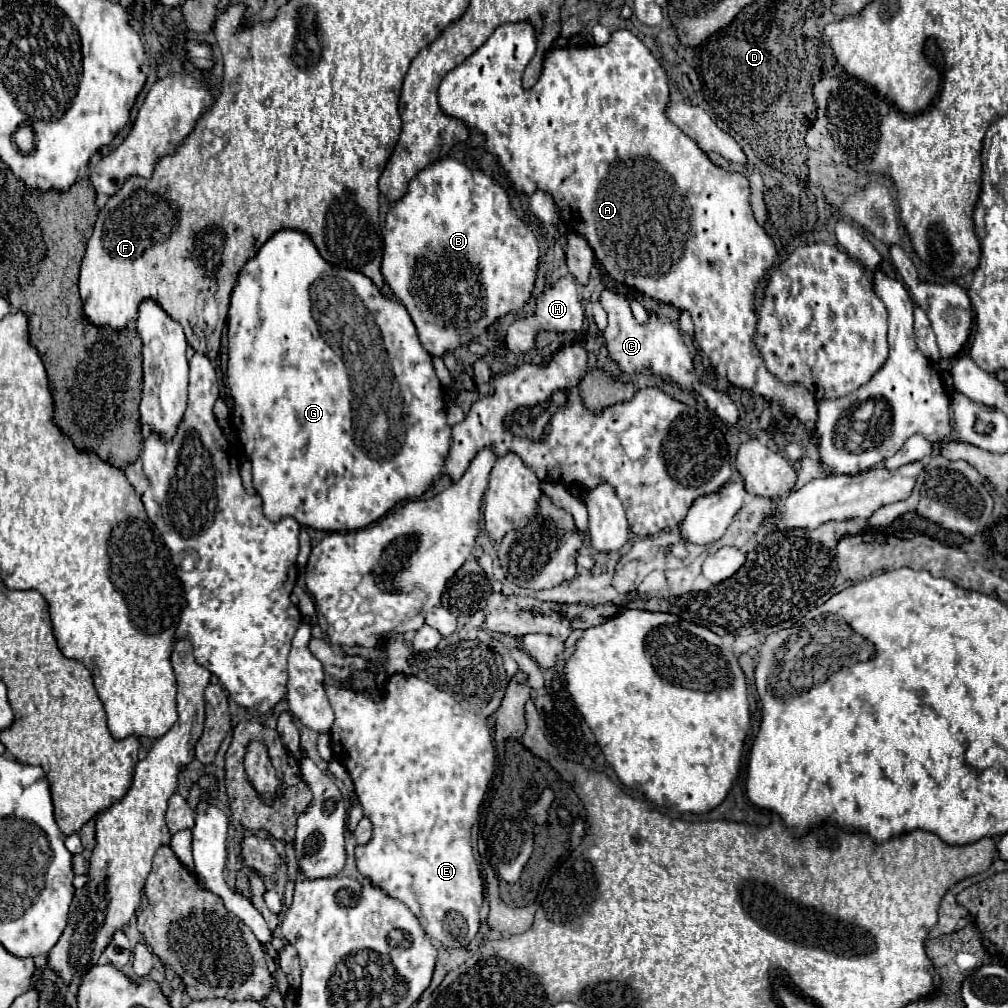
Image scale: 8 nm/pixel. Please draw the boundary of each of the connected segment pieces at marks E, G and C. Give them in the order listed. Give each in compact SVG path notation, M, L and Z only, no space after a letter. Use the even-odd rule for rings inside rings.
M391 676L387 696L381 702L357 700L357 692L339 686L329 686L327 698L335 712L333 754L351 774L363 812L373 822L371 840L355 848L359 872L385 894L403 902L419 918L423 930L445 948L467 946L479 930L479 906L483 902L469 830L479 816L495 770L495 748L485 720L469 714L453 696L417 676L405 676L399 684L397 676Z
M279 230L275 232L257 254L245 262L237 276L237 284L231 292L231 306L227 318L227 384L233 398L231 428L235 430L239 442L245 448L253 464L253 486L263 500L263 514L277 522L281 518L295 518L301 526L311 526L325 532L347 532L369 526L387 514L397 502L423 496L443 474L445 458L451 446L451 428L445 420L445 396L441 382L435 376L429 352L421 346L417 338L415 324L407 308L399 302L387 300L379 288L361 272L349 268L337 268L321 258L313 240L299 230Z
M603 290L599 300L601 300L601 306L609 314L609 324L603 332L607 340L607 350L609 350L609 356L619 364L623 372L635 374L643 366L649 366L653 372L673 380L677 386L685 390L699 390L699 380L693 374L693 356L689 348L685 346L681 332L671 322L661 320L655 314L651 314L647 324L637 324L637 320L631 314L627 298L611 290Z

